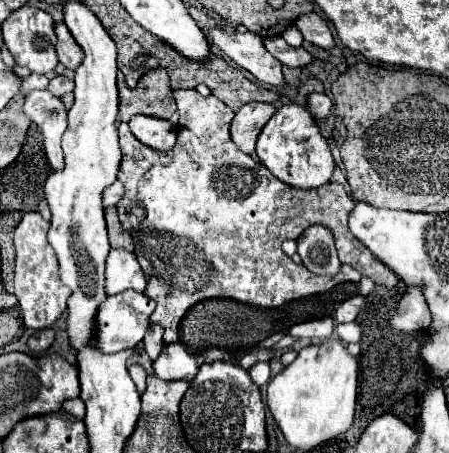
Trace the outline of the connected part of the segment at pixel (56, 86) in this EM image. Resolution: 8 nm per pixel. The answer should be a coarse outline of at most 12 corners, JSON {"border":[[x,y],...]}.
{"border":[[55,75],[49,81],[51,93],[57,97],[73,91],[75,83],[65,75]]}

